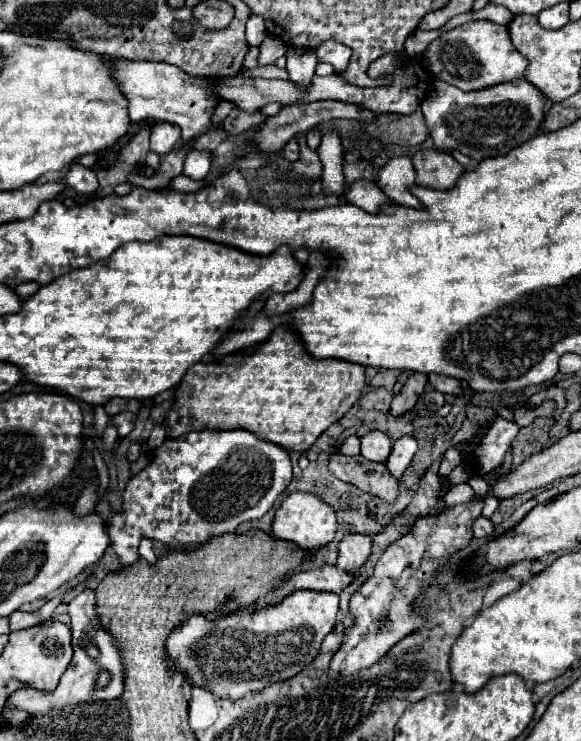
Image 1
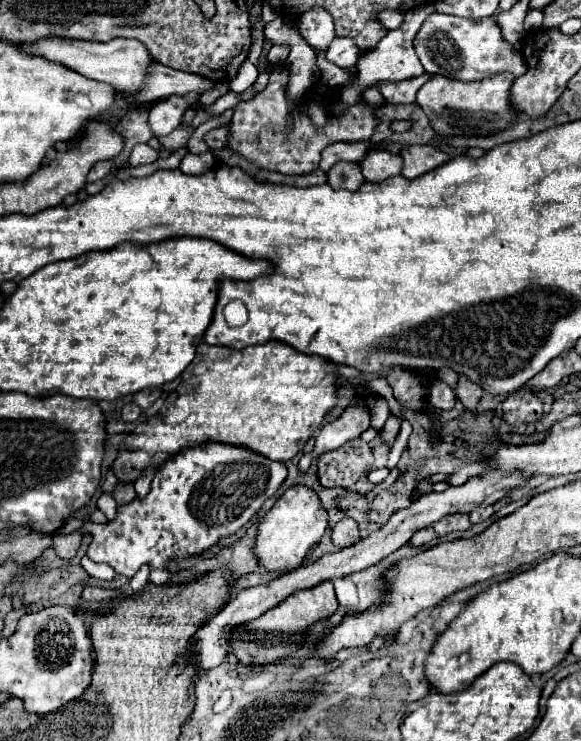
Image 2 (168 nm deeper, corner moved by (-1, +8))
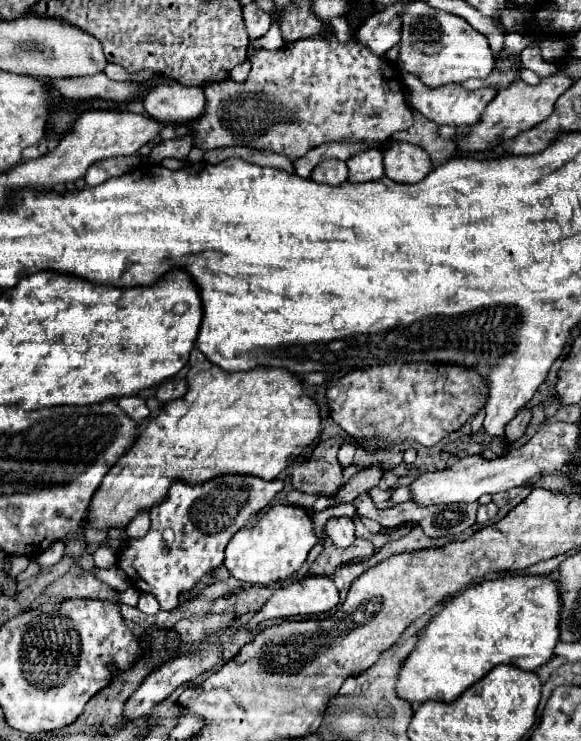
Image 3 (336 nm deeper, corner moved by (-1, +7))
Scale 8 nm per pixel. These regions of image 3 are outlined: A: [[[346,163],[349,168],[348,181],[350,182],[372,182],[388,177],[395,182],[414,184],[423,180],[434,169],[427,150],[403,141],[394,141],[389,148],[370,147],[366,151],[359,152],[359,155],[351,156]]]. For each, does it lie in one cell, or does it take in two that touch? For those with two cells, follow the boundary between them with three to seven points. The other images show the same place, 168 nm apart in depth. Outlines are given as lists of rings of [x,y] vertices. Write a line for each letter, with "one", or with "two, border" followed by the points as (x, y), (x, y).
A: two, border (383, 148), (383, 164), (386, 176)

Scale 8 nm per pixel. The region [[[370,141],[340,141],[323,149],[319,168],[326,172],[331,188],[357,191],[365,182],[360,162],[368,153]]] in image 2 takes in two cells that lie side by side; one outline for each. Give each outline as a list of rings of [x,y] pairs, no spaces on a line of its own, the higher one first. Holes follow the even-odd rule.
[[[340,141],[331,143],[323,149],[319,168],[323,172],[330,171],[334,163],[361,162],[370,148],[370,141]]]
[[[360,162],[334,163],[330,171],[326,172],[326,177],[327,184],[335,190],[357,191],[365,182]]]

